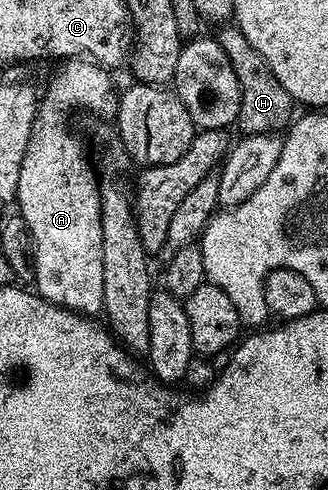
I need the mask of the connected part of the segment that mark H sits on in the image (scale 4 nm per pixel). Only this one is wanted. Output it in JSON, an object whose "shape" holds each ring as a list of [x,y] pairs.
{"shape":[[[226,25],[217,32],[216,38],[219,45],[228,53],[228,61],[232,61],[232,69],[236,69],[236,81],[240,81],[240,113],[236,120],[236,127],[242,135],[273,135],[282,133],[291,126],[296,115],[296,104],[294,98],[276,81],[272,69],[252,49],[248,37],[236,25]]]}

